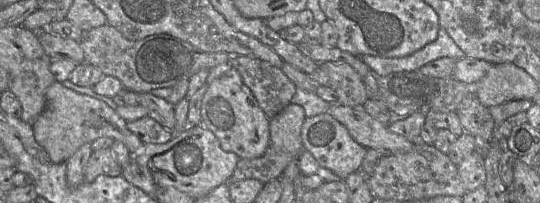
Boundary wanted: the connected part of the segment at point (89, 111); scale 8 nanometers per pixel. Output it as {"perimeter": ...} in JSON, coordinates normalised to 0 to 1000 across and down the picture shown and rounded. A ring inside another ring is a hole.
{"perimeter":[[[102,399],[85,448],[85,527],[59,611],[67,695],[87,749],[98,803],[122,803],[156,709],[185,675],[204,675],[231,709],[244,768],[257,754],[267,704],[235,631],[231,596],[194,502],[143,458]]]}

